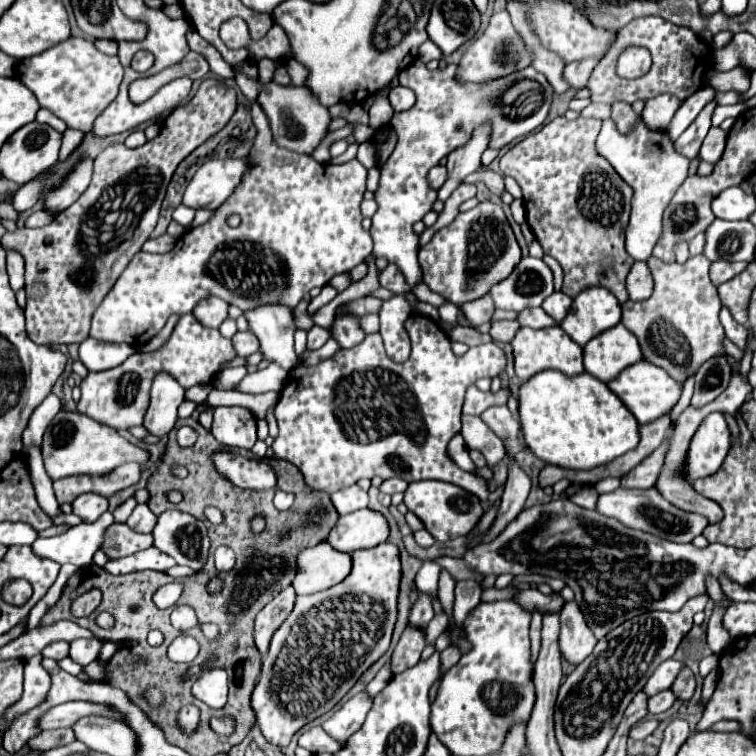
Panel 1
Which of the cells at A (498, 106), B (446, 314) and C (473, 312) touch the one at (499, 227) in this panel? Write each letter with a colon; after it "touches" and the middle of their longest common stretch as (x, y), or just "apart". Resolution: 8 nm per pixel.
A: touches (419, 264)
B: touches (452, 303)
C: touches (474, 300)

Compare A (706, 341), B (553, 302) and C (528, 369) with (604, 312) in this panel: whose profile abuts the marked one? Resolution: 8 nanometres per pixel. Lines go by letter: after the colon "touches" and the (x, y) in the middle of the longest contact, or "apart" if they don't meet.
A: touches (621, 313)
B: touches (567, 313)
C: touches (570, 336)

